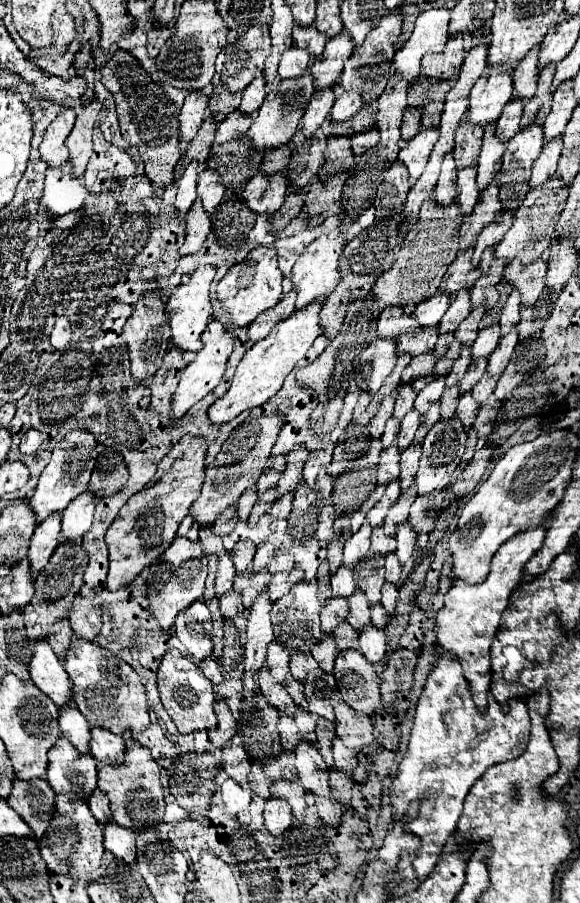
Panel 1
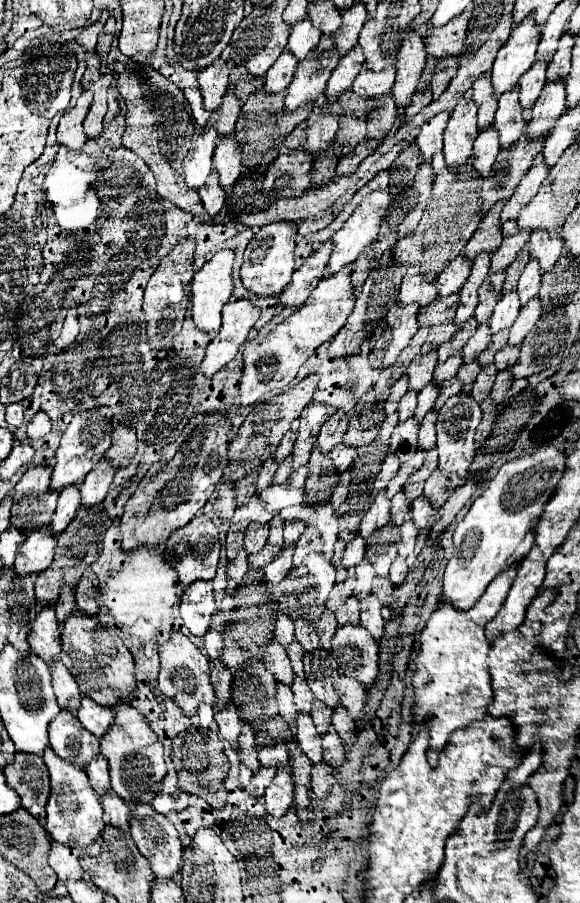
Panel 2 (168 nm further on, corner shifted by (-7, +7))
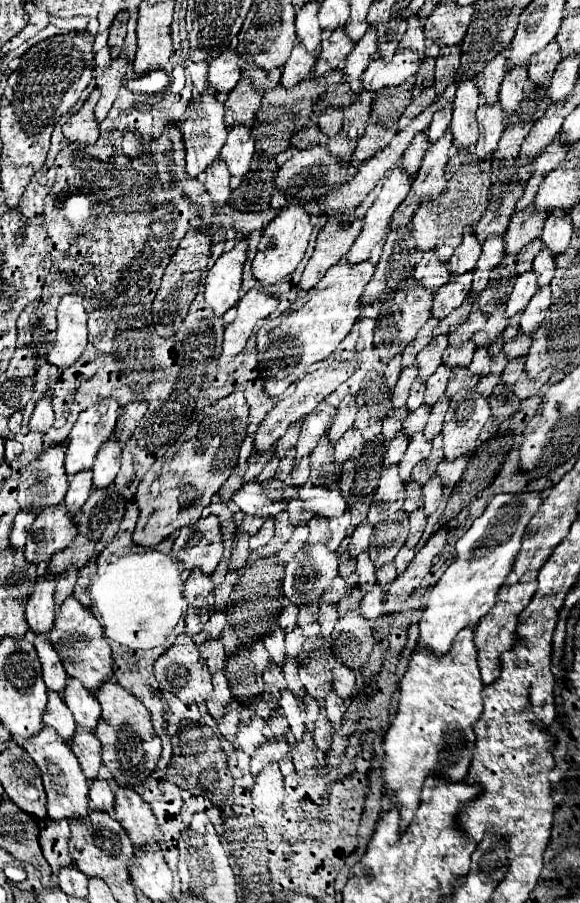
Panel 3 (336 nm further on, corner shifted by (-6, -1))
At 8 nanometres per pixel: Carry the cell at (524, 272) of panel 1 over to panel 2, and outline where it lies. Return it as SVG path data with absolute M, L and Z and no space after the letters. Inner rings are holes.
M544 230L532 232L532 236L528 240L530 256L538 258L542 272L548 272L556 264L558 256L562 252L562 246L564 246L564 242L560 240L560 234L548 234Z

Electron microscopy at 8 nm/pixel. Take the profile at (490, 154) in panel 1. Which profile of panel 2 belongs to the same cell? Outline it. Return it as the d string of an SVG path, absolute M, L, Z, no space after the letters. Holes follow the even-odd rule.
M516 84L516 88L510 88L498 100L494 126L500 132L500 146L502 148L510 146L512 142L516 142L524 134L524 118L522 118L522 108L518 102L518 92L520 92L520 86Z

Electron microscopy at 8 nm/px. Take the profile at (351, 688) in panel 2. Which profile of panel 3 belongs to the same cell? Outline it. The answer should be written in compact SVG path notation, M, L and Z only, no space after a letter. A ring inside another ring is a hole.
M337 666L333 670L333 690L337 692L339 698L349 700L355 692L355 672L351 672L345 666Z

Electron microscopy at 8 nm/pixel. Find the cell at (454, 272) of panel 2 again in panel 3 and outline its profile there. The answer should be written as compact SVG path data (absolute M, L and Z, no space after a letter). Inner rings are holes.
M467 228L467 232L463 234L463 242L459 244L459 248L453 252L453 256L447 262L449 272L457 276L471 272L479 260L479 254L481 254L481 244L479 240L475 240L473 230Z

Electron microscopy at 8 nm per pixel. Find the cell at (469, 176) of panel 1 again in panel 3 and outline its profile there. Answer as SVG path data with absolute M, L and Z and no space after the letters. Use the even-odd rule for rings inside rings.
M499 102L493 106L481 104L479 112L477 112L477 124L481 130L481 136L479 136L479 142L475 146L475 154L481 160L487 160L495 154L497 142L505 130L503 128L503 112L499 112Z

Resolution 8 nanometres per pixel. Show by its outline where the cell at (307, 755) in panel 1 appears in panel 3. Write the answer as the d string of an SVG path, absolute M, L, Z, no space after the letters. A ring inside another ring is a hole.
M285 690L285 692L281 694L279 704L281 704L283 714L285 714L287 720L289 720L291 732L295 734L297 742L301 742L301 740L305 738L305 732L307 732L307 728L305 728L305 706L303 706L301 698L295 698L289 690Z

